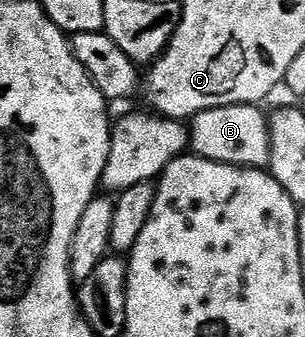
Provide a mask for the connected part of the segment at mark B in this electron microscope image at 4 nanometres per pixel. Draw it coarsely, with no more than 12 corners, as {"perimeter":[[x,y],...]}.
{"perimeter":[[239,103],[190,120],[204,159],[264,169],[267,114]]}

